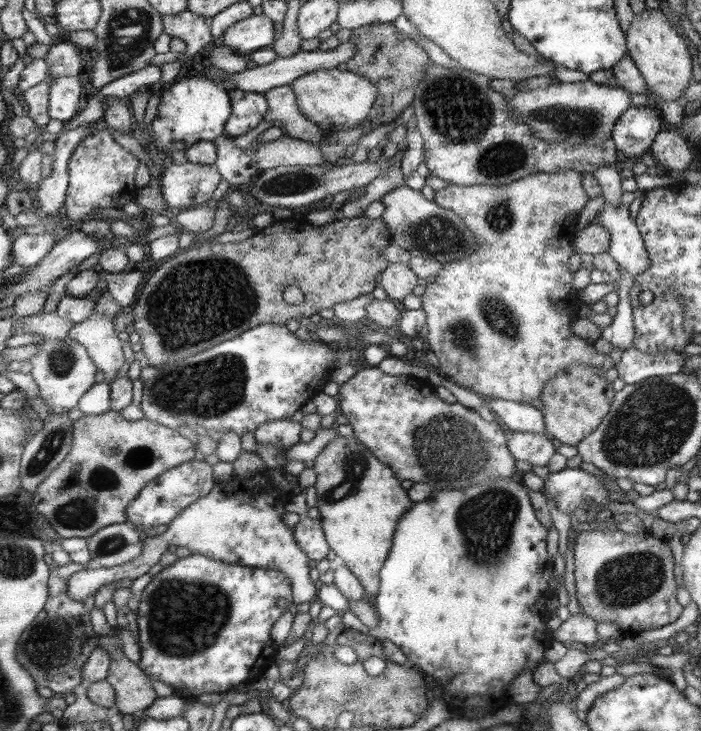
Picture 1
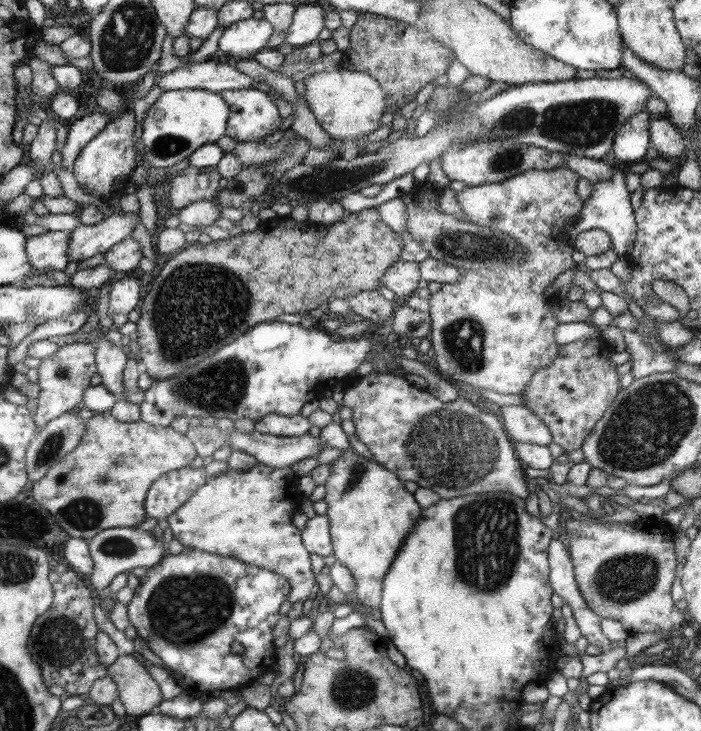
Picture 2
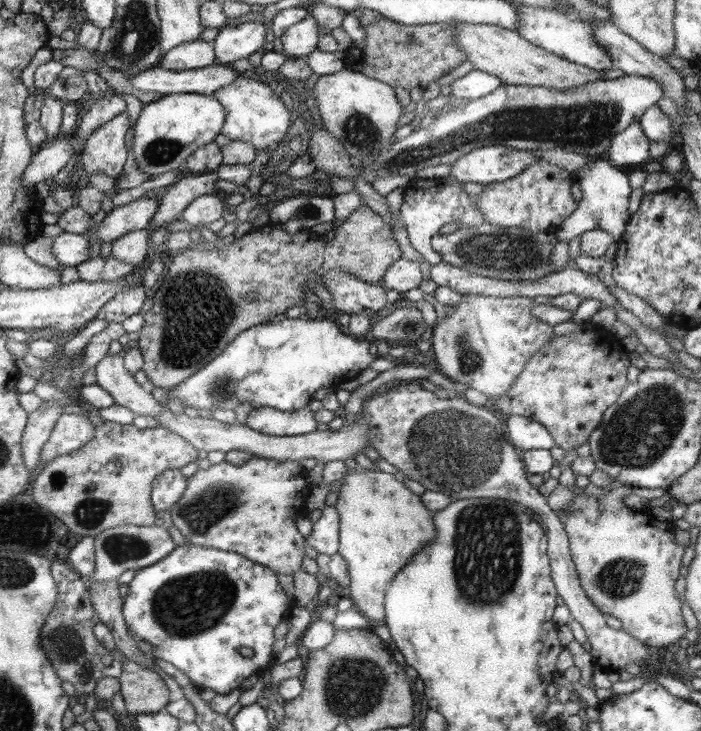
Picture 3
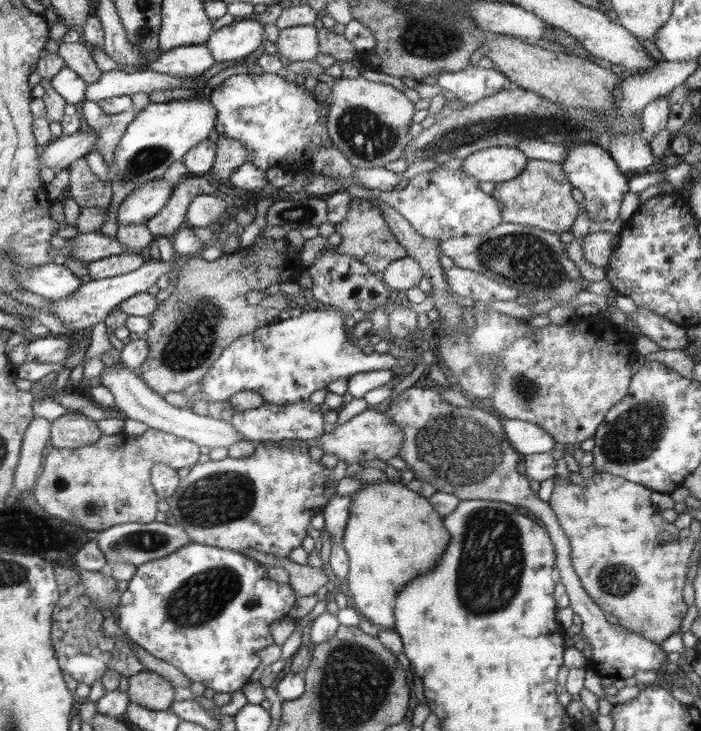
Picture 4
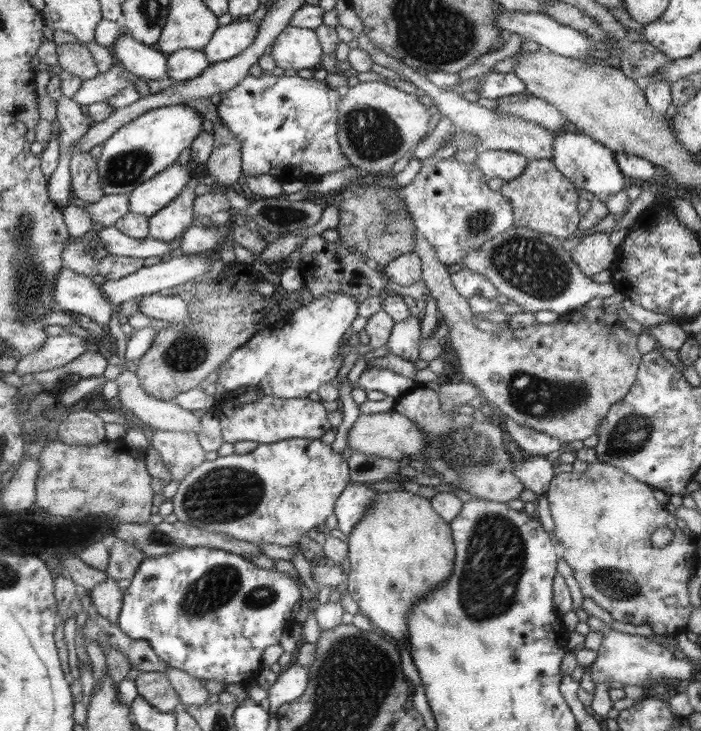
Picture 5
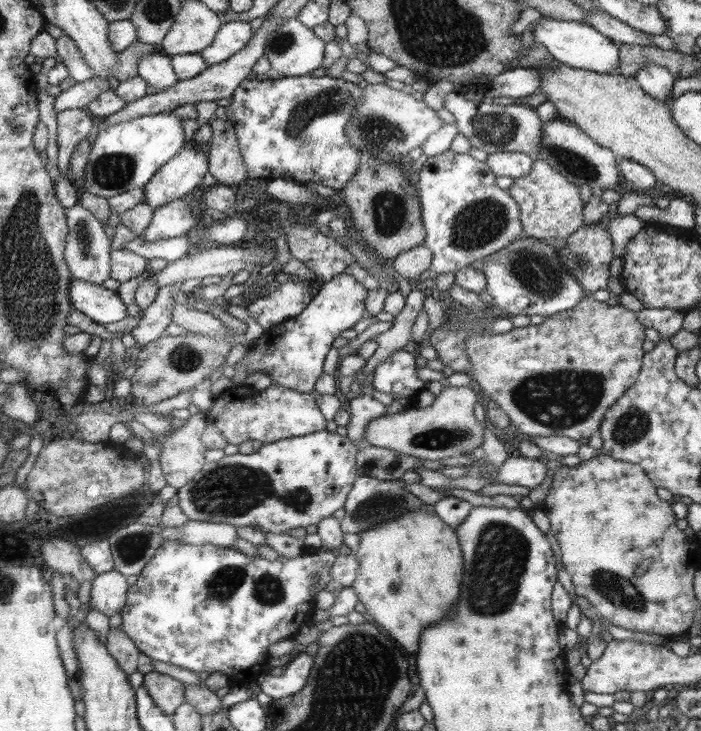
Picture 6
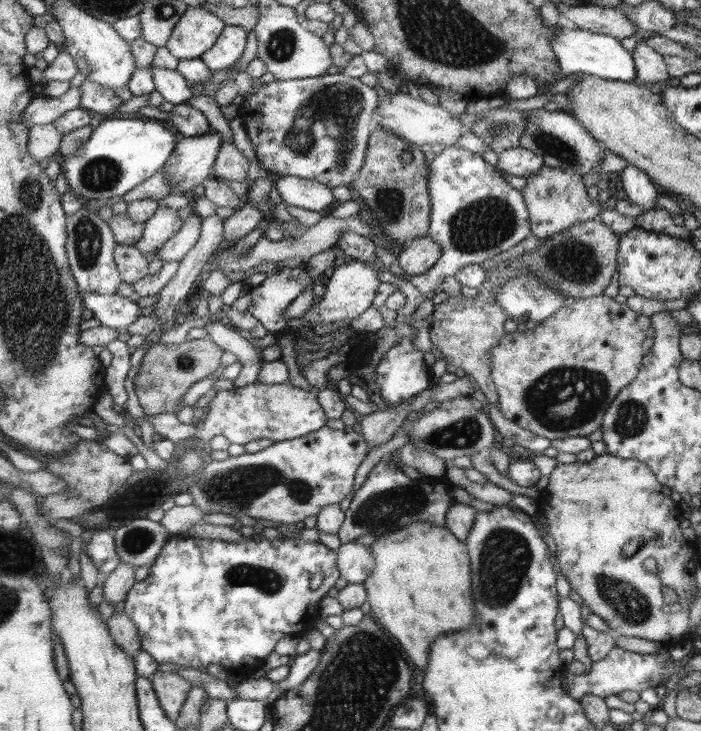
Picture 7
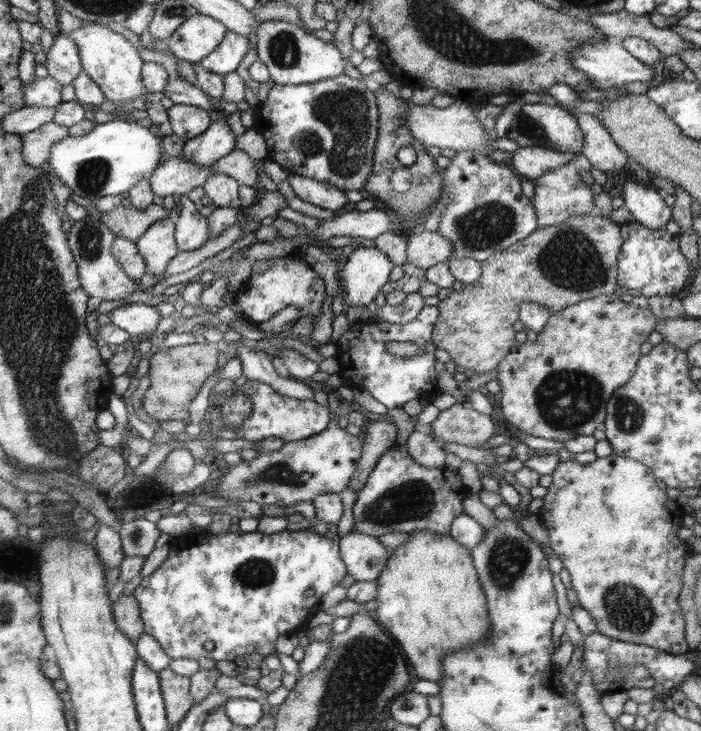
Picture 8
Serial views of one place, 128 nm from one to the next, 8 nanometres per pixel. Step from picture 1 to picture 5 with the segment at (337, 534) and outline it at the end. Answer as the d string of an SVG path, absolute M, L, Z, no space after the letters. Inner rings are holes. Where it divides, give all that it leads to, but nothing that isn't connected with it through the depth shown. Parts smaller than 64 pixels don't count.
M396 490L382 492L374 504L366 509L366 516L348 535L350 574L344 592L359 606L359 612L368 617L373 627L396 642L406 644L410 638L407 616L416 601L443 585L455 569L456 548L450 524L431 506L430 499Z

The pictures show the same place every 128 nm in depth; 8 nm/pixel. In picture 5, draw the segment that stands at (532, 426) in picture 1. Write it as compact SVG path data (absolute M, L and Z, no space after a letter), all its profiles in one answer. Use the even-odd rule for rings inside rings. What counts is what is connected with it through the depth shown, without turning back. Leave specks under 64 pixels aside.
M506 417L503 422L508 431L509 438L522 450L528 457L530 454L547 455L549 452L560 450L562 443L557 438L534 430L533 428L518 424L515 420Z

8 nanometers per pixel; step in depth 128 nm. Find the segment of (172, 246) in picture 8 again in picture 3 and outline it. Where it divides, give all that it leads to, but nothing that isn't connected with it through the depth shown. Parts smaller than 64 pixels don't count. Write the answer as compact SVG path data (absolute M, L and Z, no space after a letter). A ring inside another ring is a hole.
M212 171L201 175L185 173L169 186L169 190L160 202L157 212L153 217L151 226L158 230L162 226L180 219L184 209L199 196L214 194L218 174Z

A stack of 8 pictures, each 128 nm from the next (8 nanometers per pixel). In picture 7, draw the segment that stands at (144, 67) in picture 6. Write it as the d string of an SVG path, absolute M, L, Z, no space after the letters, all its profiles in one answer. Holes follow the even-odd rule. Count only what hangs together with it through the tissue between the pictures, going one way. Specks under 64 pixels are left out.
M158 66L150 68L154 77L155 91L164 97L164 101L177 105L187 102L194 96L190 83L176 70L166 70Z

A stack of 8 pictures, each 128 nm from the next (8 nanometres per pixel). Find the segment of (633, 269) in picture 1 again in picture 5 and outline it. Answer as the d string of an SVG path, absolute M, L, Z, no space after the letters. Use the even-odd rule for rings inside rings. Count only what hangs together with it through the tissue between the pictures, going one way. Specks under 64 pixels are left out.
M573 128L558 132L554 137L550 160L568 180L575 183L576 187L592 192L594 198L602 200L604 203L608 196L624 190L625 174L618 170L619 164L614 160L614 151L603 146L602 143L595 142L591 135L580 133Z

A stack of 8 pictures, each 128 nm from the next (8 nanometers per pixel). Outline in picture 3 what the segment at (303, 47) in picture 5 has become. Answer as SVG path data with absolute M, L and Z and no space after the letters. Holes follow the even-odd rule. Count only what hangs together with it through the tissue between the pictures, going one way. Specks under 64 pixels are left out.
M309 14L285 30L284 35L278 39L278 48L288 58L308 56L317 50L321 31L314 16Z

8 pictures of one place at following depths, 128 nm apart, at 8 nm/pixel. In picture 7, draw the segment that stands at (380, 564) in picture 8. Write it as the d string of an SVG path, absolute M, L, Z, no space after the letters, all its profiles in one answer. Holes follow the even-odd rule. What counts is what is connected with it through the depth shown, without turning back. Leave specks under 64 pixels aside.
M342 543L337 550L340 577L349 583L363 583L372 576L376 561L370 553L370 547L357 543Z

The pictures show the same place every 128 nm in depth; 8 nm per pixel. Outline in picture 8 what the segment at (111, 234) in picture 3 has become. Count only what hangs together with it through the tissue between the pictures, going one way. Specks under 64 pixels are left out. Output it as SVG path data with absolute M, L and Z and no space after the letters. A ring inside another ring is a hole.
M214 115L210 128L200 136L187 139L181 156L196 167L214 165L220 158L236 149L236 135L232 133L225 115Z

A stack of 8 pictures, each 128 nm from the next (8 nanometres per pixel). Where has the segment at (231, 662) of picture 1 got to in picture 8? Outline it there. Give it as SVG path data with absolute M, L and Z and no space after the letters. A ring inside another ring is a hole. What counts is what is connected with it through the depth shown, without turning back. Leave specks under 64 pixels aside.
M309 530L277 534L258 531L209 535L187 532L175 537L164 563L142 579L134 590L139 601L144 633L156 639L172 659L212 658L234 661L238 656L258 652L263 657L276 653L276 640L308 622L318 600L346 576L347 564L340 552L338 538L330 540Z

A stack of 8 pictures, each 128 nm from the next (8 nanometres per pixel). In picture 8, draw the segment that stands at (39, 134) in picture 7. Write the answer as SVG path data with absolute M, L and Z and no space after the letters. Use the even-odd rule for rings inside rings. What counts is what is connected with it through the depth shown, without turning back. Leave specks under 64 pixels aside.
M54 121L41 126L37 131L23 134L24 162L32 166L45 167L52 146L68 135L68 127L56 124Z

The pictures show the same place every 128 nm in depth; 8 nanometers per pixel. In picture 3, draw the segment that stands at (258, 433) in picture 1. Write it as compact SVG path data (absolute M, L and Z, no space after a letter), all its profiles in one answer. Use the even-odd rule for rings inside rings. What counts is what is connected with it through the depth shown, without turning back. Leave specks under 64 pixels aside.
M269 406L254 408L246 419L249 429L272 436L300 436L316 430L318 423L309 407L284 412Z

